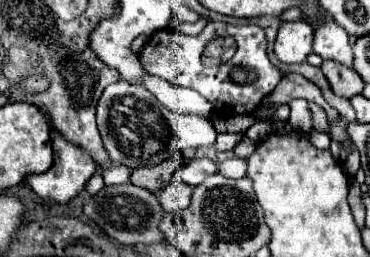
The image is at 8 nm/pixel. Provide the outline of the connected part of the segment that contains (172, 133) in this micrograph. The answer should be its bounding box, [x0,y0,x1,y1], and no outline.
[97,81,217,169]

